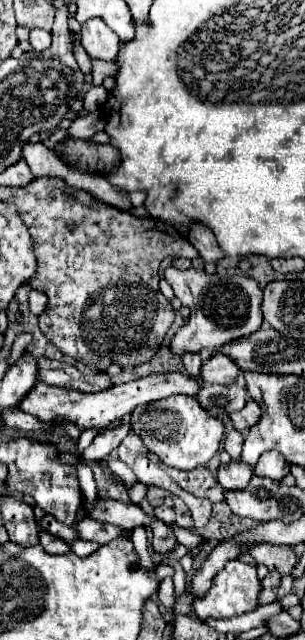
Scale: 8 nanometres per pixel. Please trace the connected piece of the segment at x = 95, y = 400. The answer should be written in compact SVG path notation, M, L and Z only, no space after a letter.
M159 373L159 375L149 375L145 379L139 381L131 381L131 383L123 383L123 385L115 385L107 391L101 393L79 393L75 389L65 389L65 387L51 387L47 383L35 383L35 387L29 391L29 395L25 395L19 403L19 409L27 411L29 415L35 415L37 419L43 419L45 423L53 423L53 421L67 421L67 423L75 423L79 429L89 429L89 427L105 427L107 423L121 419L125 415L129 415L135 407L139 405L147 405L151 401L157 399L165 399L177 393L183 395L197 395L199 389L203 387L203 383L195 383L189 375L185 373Z

